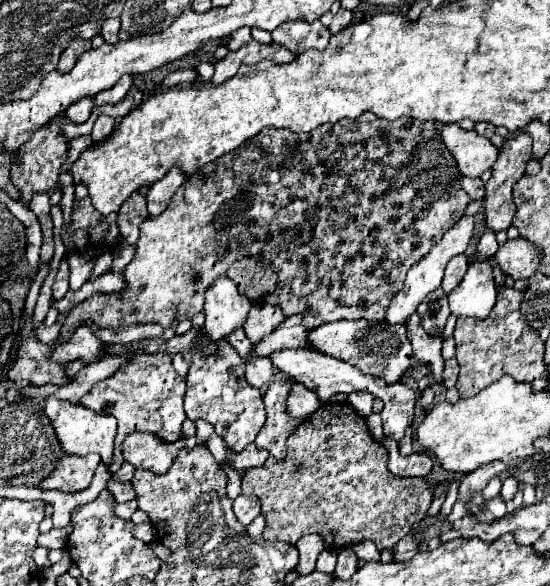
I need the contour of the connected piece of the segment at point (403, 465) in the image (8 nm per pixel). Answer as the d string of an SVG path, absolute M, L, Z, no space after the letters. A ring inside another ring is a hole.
M396 448L386 450L388 450L388 470L398 478L424 478L432 470L432 458L426 452L400 456Z

